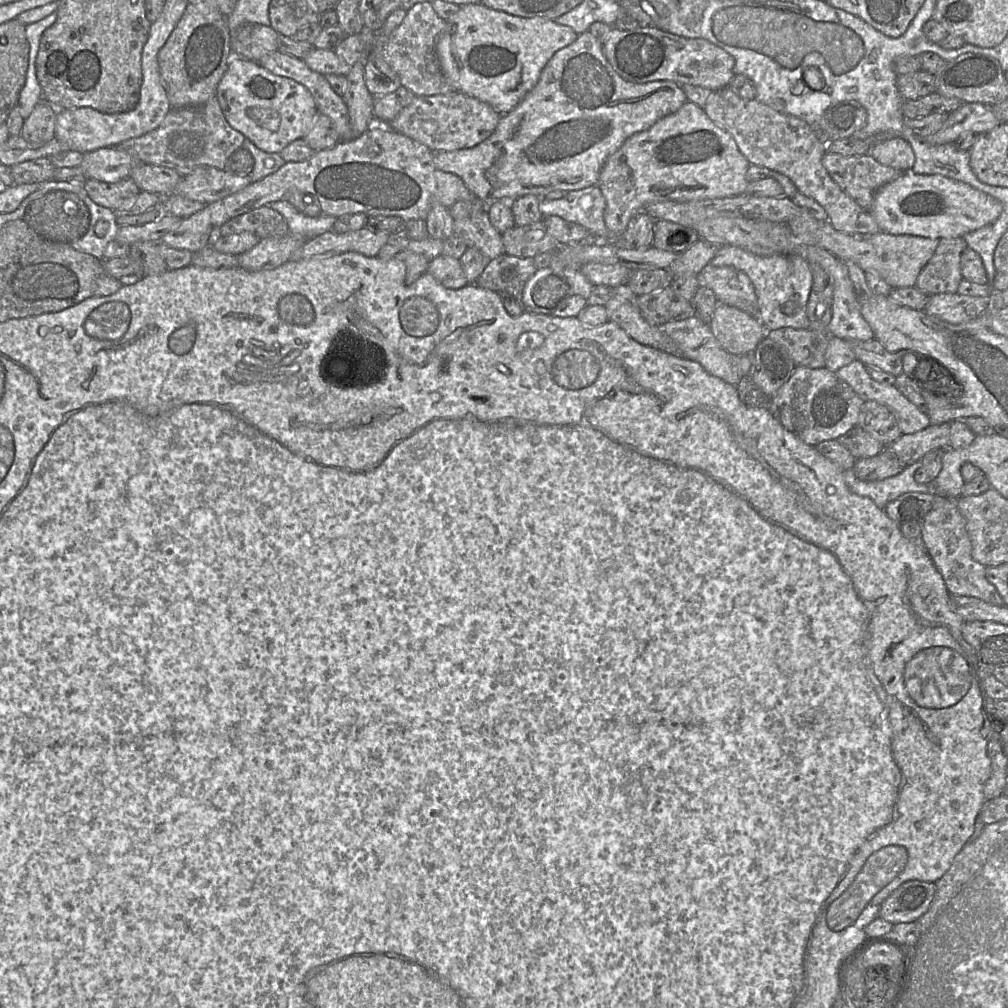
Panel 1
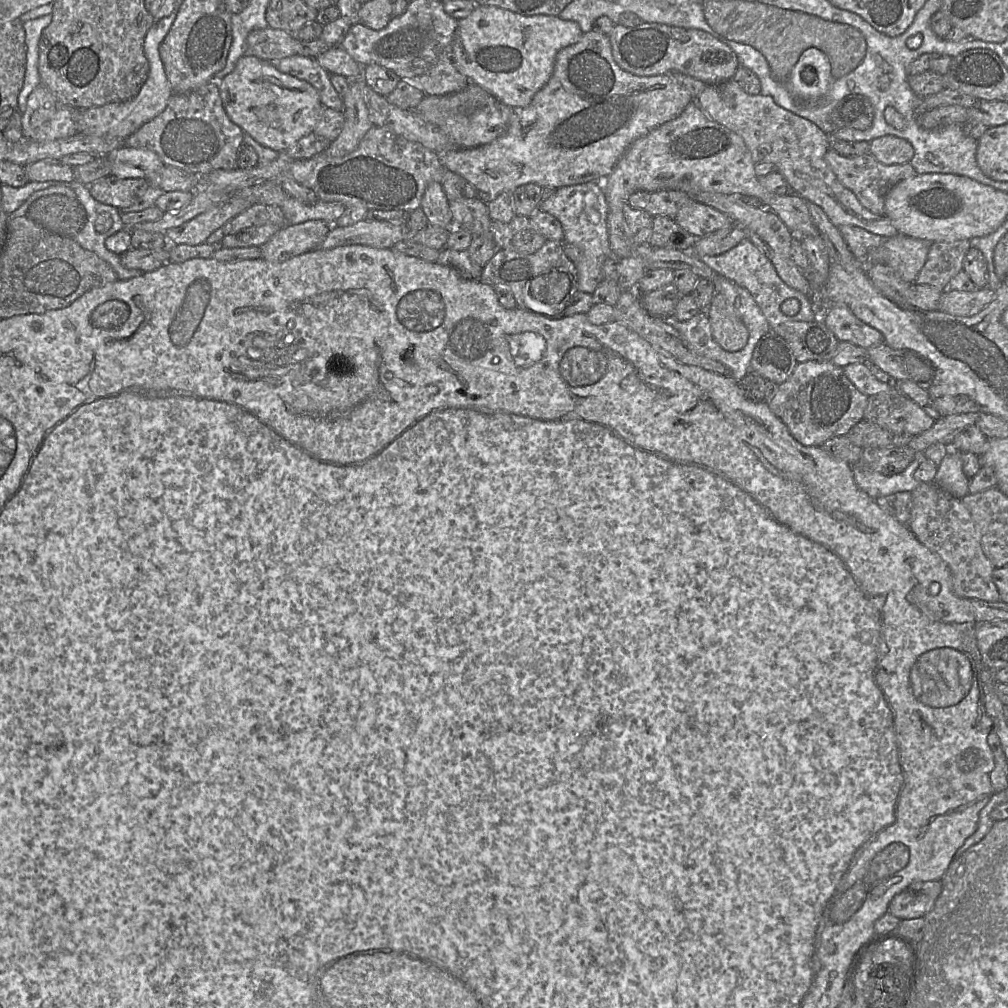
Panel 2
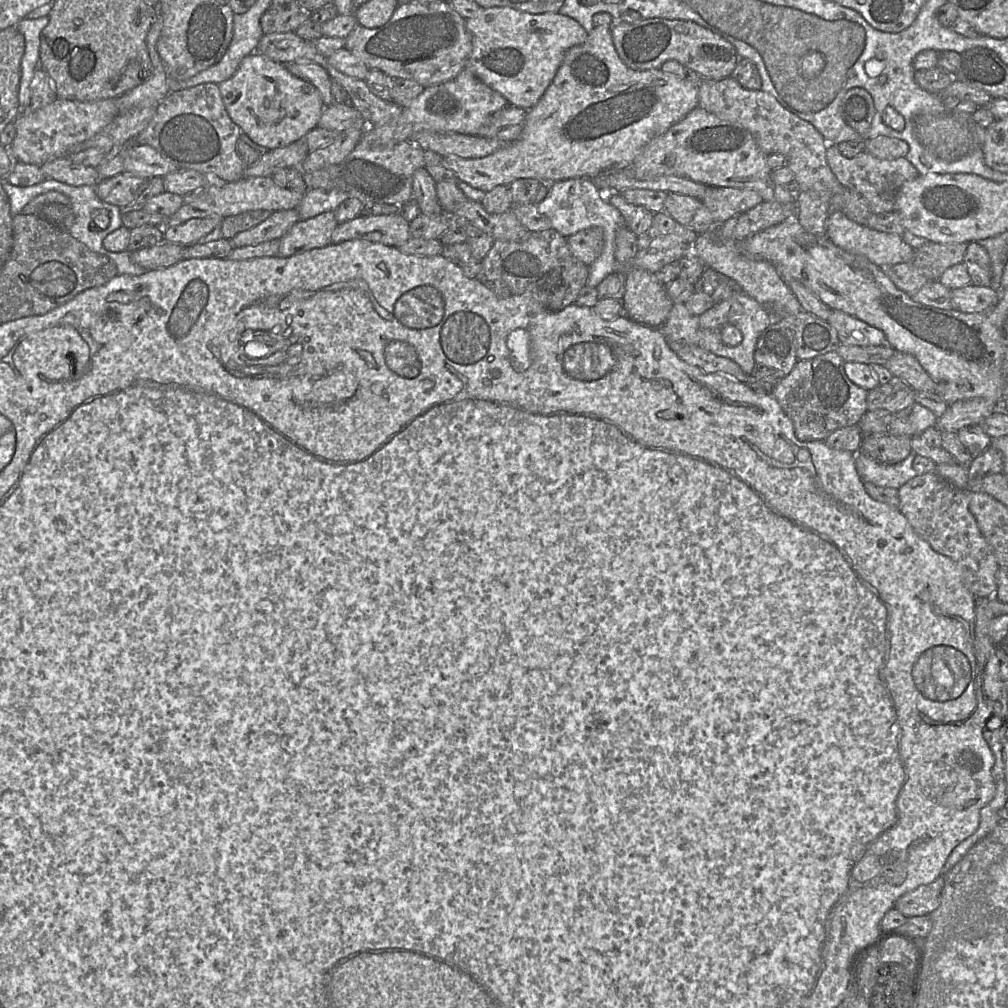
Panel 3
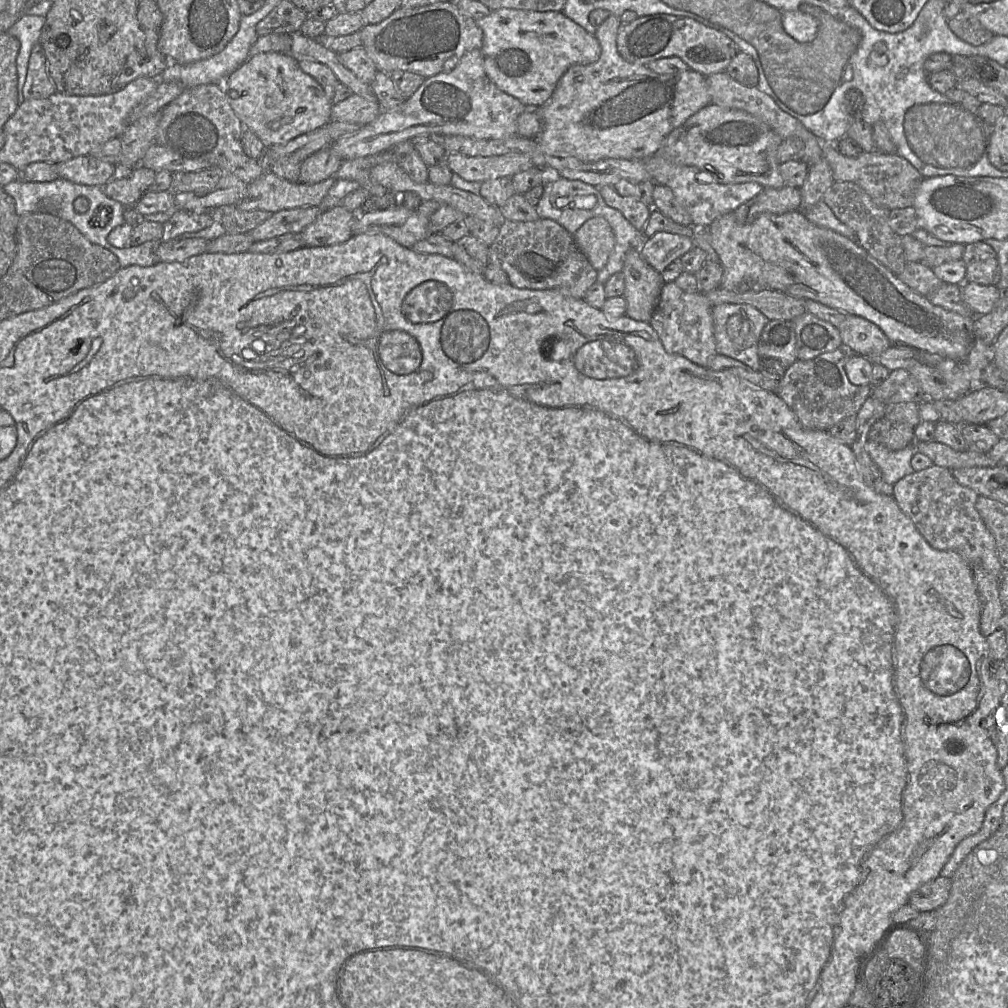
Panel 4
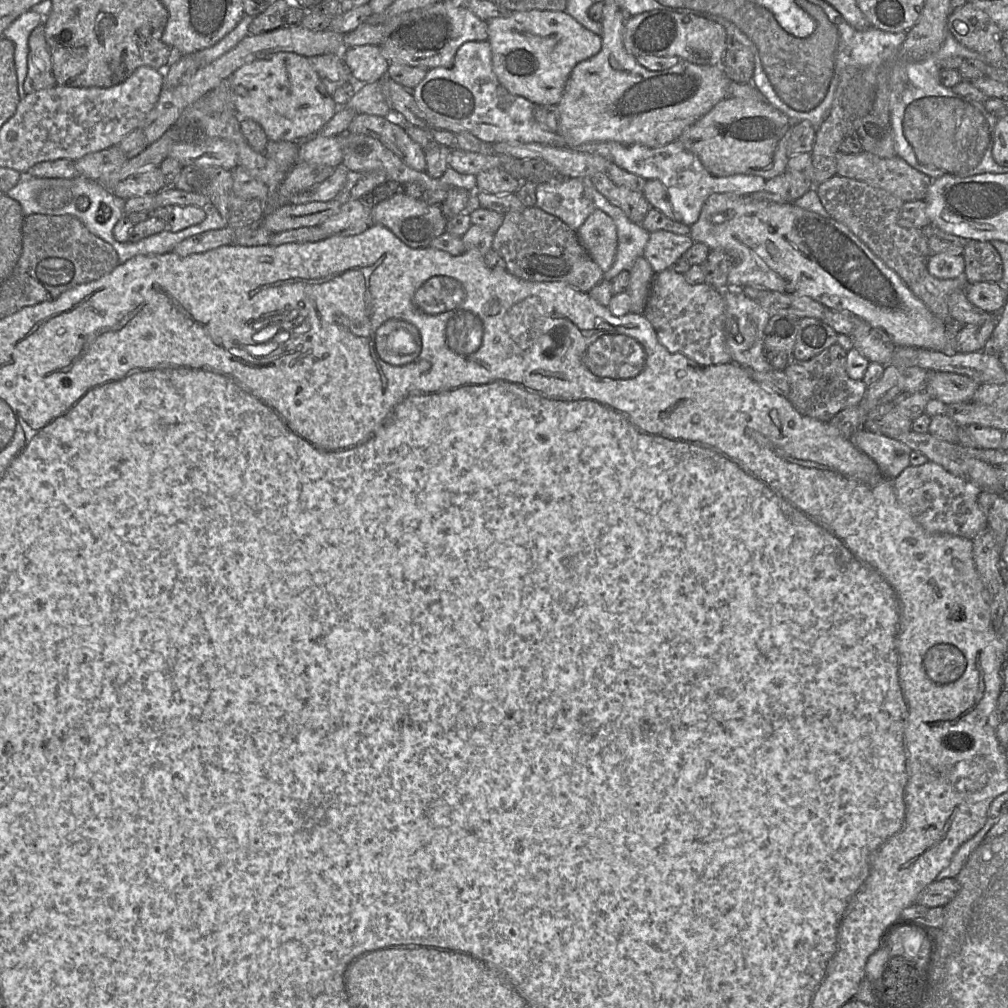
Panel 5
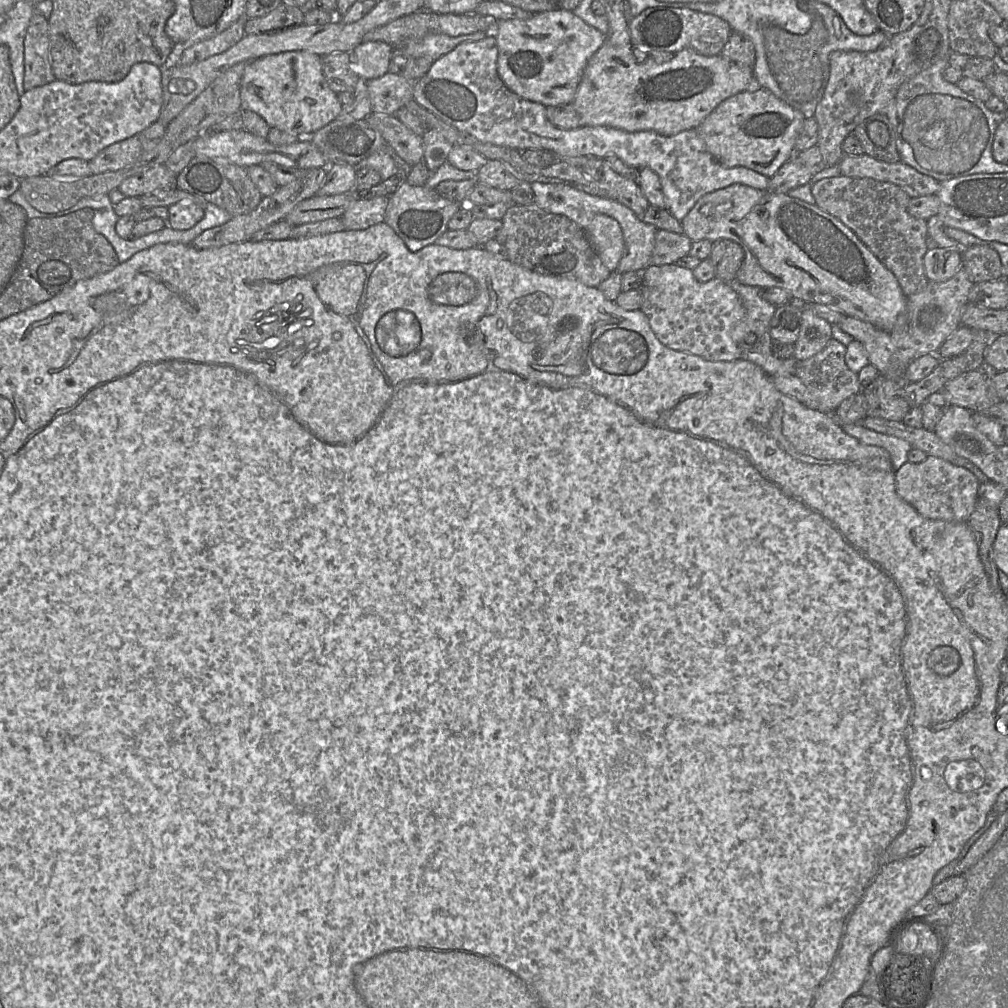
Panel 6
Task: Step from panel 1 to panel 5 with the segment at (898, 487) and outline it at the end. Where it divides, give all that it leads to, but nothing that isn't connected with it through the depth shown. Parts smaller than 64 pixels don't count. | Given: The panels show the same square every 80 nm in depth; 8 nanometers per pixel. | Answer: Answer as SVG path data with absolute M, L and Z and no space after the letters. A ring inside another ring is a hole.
M861 427L850 440L860 451L873 459L889 479L896 478L910 466L911 448L896 439L872 433Z

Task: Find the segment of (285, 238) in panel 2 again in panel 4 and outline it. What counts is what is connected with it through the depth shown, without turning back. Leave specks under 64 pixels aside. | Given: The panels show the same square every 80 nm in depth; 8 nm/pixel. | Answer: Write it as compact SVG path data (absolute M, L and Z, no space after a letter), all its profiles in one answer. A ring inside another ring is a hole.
M339 204L322 212L301 232L302 247L321 247L343 243L352 236L352 224L357 213Z

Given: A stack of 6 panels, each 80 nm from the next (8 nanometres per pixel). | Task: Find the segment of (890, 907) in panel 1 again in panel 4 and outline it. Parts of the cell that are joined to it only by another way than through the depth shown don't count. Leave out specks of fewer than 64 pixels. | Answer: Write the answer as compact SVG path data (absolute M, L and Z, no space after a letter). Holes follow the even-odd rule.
M938 876L913 892L908 904L919 913L935 911L947 901L951 883L951 878Z

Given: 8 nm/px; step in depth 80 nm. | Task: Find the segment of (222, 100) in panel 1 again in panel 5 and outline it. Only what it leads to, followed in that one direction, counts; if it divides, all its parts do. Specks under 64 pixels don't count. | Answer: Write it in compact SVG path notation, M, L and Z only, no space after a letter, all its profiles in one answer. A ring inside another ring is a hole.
M279 52L237 69L228 79L235 111L241 119L256 121L271 141L301 141L316 135L330 121L339 106L333 100L309 58L292 52Z

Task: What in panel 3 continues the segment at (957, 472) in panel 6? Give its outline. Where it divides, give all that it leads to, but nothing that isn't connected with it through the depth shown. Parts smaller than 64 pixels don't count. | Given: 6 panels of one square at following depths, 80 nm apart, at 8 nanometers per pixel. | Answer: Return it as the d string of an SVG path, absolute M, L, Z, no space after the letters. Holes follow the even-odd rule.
M935 471L916 475L897 490L900 499L898 509L913 530L935 552L949 557L955 563L962 583L974 597L995 598L996 572L1000 566L969 510L969 491L952 486Z

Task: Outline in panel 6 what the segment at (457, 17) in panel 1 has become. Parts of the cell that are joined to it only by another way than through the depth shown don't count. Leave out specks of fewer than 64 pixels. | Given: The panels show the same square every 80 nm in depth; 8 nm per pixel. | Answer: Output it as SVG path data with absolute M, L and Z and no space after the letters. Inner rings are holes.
M563 9L534 13L525 20L498 21L491 34L497 42L500 79L518 96L545 107L573 102L589 59L604 41L600 31Z

